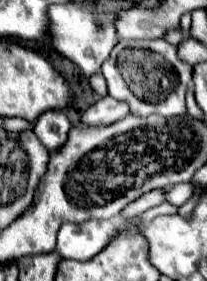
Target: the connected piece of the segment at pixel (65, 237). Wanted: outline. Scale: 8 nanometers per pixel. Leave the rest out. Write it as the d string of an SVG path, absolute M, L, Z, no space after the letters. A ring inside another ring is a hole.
M91 219L91 223L83 225L65 223L59 229L57 253L63 259L89 261L95 255L99 255L115 237L117 237L117 227L113 225L113 221L99 223L97 219Z

